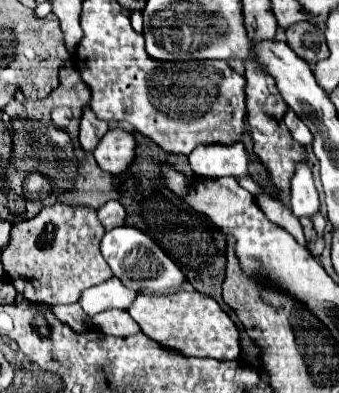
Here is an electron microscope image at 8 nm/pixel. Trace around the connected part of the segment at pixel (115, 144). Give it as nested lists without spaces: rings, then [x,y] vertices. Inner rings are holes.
[[[112,126],[112,128],[108,128],[108,132],[100,140],[100,144],[96,146],[94,158],[104,172],[108,172],[112,176],[120,176],[126,172],[134,160],[135,148],[136,138],[132,132],[120,128],[120,126]]]

